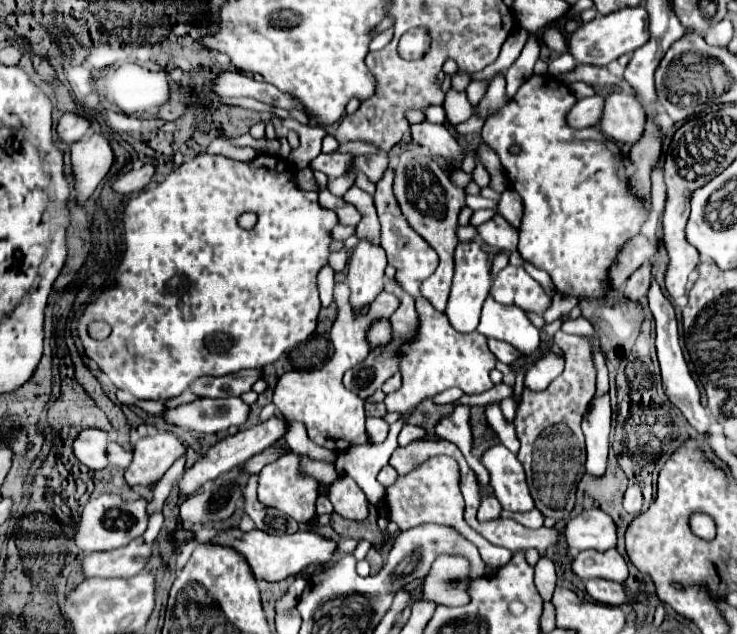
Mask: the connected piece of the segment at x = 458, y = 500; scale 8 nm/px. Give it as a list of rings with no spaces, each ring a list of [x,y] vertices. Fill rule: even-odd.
[[[449,456],[427,458],[425,462],[415,466],[405,476],[397,476],[395,484],[391,484],[385,490],[385,504],[387,504],[389,522],[395,522],[399,526],[399,530],[407,530],[409,526],[415,526],[417,522],[435,522],[435,524],[453,526],[479,548],[479,554],[487,566],[491,566],[491,568],[505,566],[513,558],[513,552],[509,552],[501,546],[493,546],[491,542],[481,538],[481,534],[477,534],[465,522],[465,518],[463,518],[465,502],[461,496],[461,484],[459,482],[461,482],[461,474],[459,474],[459,466],[453,458],[449,458]]]

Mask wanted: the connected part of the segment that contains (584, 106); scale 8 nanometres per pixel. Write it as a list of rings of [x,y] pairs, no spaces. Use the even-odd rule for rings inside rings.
[[[591,96],[591,98],[583,98],[579,100],[569,112],[567,112],[567,124],[575,130],[581,128],[589,128],[595,126],[601,118],[601,110],[603,110],[603,96]]]

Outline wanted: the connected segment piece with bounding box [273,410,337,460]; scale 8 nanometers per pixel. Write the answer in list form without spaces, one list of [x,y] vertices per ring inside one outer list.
[[[279,410],[273,414],[275,418],[283,420],[287,424],[287,432],[285,432],[285,442],[287,446],[291,448],[291,452],[295,454],[309,454],[313,458],[337,458],[337,454],[329,454],[329,450],[321,450],[321,446],[309,442],[309,436],[307,436],[307,428],[303,422],[299,420],[291,420],[287,416],[283,416]]]

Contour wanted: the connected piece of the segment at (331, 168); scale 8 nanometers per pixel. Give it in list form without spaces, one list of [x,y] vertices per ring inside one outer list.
[[[331,154],[331,156],[317,156],[315,160],[311,160],[309,168],[313,172],[323,172],[327,178],[339,178],[345,172],[345,162],[353,160],[353,156],[349,154]]]

